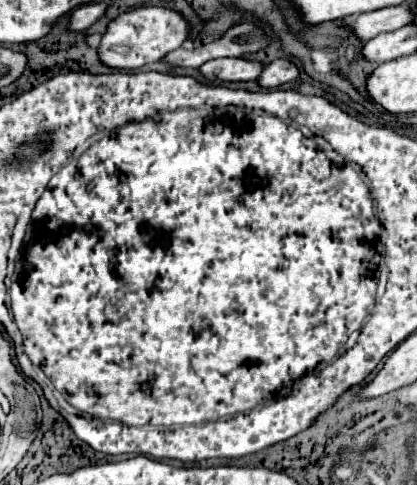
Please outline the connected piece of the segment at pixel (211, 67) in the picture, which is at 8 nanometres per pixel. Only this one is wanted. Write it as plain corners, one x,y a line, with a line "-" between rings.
216,58
200,66
200,72
208,80
224,80
224,82
258,80
262,70
264,70
262,62
246,58

